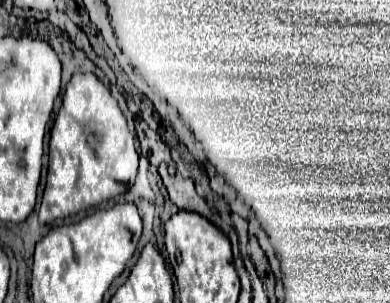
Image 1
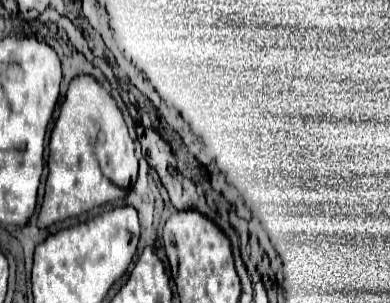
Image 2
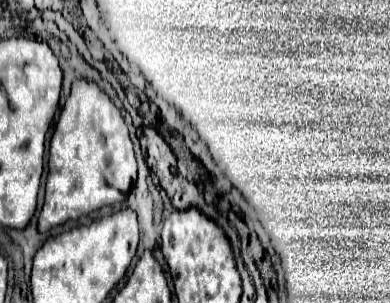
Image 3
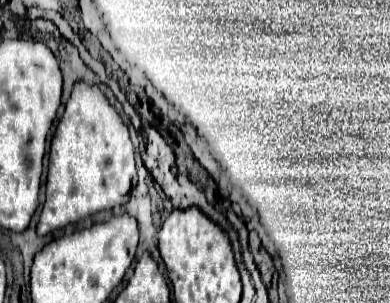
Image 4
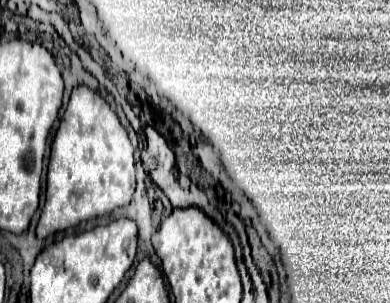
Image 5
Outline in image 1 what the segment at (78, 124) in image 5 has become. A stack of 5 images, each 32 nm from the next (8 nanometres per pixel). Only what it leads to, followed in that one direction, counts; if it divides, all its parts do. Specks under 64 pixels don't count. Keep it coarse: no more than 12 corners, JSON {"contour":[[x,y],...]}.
{"contour":[[74,74],[50,132],[38,214],[124,194],[134,138],[94,74]]}

